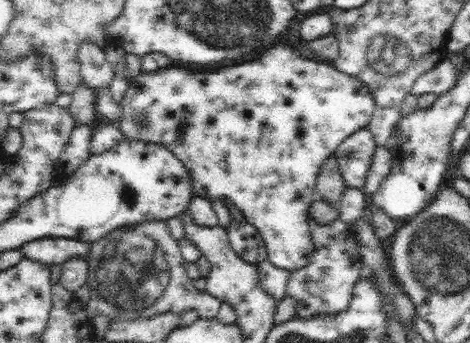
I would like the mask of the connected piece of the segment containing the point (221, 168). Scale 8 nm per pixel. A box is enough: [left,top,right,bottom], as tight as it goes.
[118,41,375,272]

